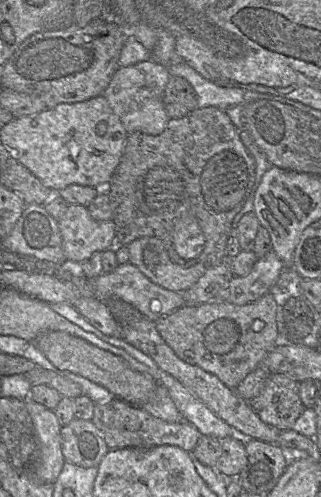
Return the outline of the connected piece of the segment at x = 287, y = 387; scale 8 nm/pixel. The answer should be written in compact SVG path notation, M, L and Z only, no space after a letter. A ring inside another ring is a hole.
M283 373L270 374L259 394L250 400L249 404L264 423L280 431L292 429L305 408L298 394L298 383Z

